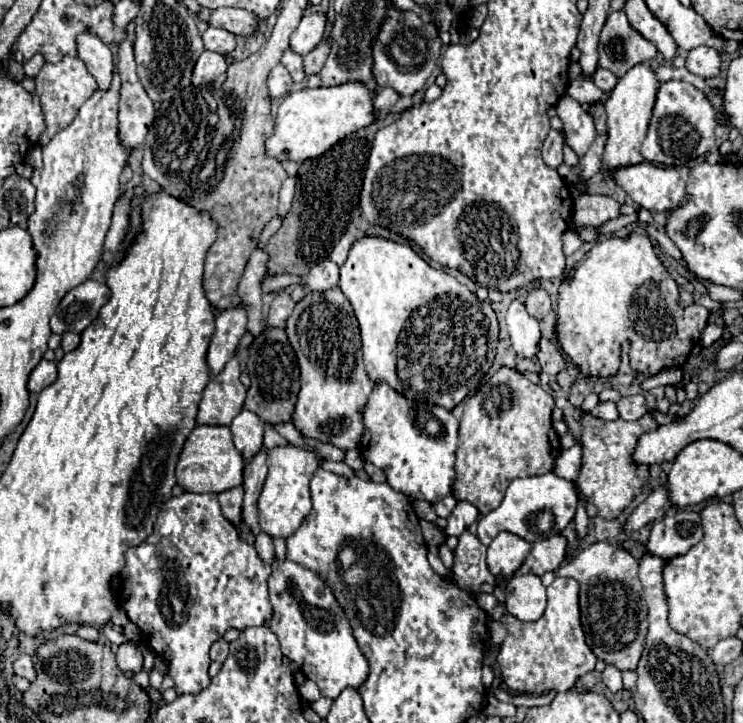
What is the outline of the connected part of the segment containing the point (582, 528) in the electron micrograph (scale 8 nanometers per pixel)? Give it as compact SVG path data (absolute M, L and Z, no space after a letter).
M577 487L576 490L579 496L579 502L577 505L577 512L574 518L574 523L575 523L576 536L579 540L582 540L587 535L589 517L586 513L584 503L581 499L582 495L579 494L580 491Z

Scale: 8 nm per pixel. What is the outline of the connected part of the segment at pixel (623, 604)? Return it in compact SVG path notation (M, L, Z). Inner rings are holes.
M597 542L559 568L557 576L575 578L581 586L579 606L585 640L593 654L619 670L635 670L647 636L647 604L639 580L639 562L621 546Z

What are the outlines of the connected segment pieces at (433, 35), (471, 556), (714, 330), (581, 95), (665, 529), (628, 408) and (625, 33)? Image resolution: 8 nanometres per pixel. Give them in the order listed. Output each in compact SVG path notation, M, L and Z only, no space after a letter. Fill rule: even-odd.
M401 10L401 18L385 18L373 44L373 76L377 80L379 88L393 88L399 96L413 96L417 90L421 90L427 82L427 78L437 68L437 60L441 54L441 40L439 30L435 24L421 20L411 10Z
M469 530L459 536L459 546L455 548L453 582L471 596L481 592L481 584L495 584L495 578L485 562L485 552L487 546L483 546Z
M709 324L709 326L705 328L703 336L701 336L701 346L703 346L703 348L711 346L715 340L721 338L721 332L723 332L723 328L719 328L719 326L715 326L715 324Z
M585 74L571 80L571 84L567 88L567 94L571 98L575 98L577 102L581 102L581 104L597 104L597 102L601 102L605 98L605 92L599 90L593 84L593 80L589 76L585 76Z
M673 510L663 520L653 522L645 552L669 560L687 554L703 538L703 528L697 512Z
M643 394L621 398L621 400L617 402L617 408L619 408L619 416L621 416L623 420L627 420L627 422L639 420L641 416L647 414L647 404L645 404L645 396L643 396Z
M625 12L609 14L599 38L599 66L611 70L617 78L625 76L633 66L653 62L655 44L629 28Z

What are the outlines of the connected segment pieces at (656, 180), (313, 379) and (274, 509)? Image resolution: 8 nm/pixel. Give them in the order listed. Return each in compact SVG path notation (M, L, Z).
M641 162L635 166L627 166L617 170L615 182L641 206L649 212L671 212L687 200L687 178L690 168L687 166L663 167L651 162Z
M335 286L325 292L309 292L303 300L295 304L293 314L287 320L287 336L297 354L299 368L301 368L301 390L299 400L293 414L293 424L305 436L317 438L319 442L333 444L341 450L355 448L363 434L363 420L361 408L365 406L369 392L373 390L373 382L369 380L363 368L363 354L361 354L361 334L359 324L353 314L353 308L345 294Z
M293 444L275 446L267 452L269 474L259 496L259 522L263 532L267 532L269 536L287 538L301 526L301 520L311 512L309 482L319 468L319 462L321 458L315 452L303 450Z

